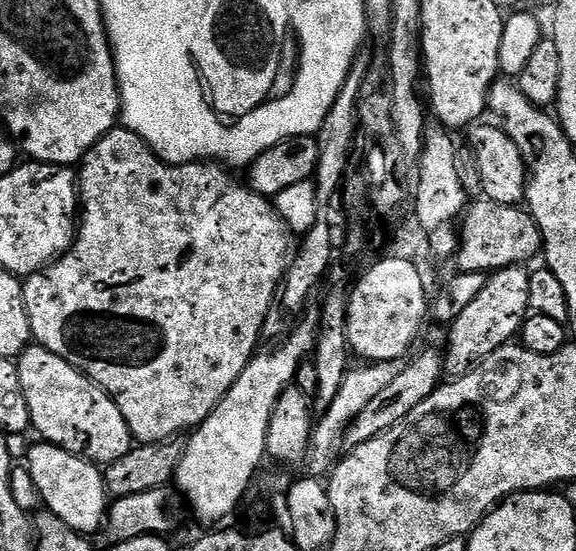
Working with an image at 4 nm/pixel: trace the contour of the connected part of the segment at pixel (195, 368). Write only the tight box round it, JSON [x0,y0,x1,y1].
[22,126,292,444]

